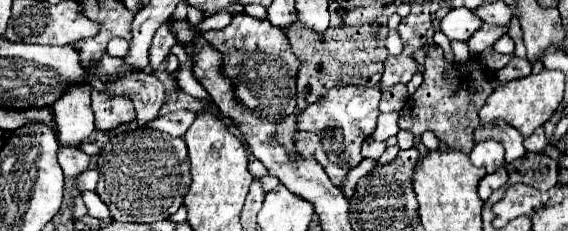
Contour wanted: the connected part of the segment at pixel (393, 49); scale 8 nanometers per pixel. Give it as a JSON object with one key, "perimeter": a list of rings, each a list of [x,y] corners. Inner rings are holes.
{"perimeter":[[[391,29],[391,31],[389,31],[385,45],[387,45],[387,49],[389,49],[389,53],[391,53],[391,55],[399,55],[399,53],[401,53],[403,43],[401,43],[401,37],[399,37],[397,29]]]}

